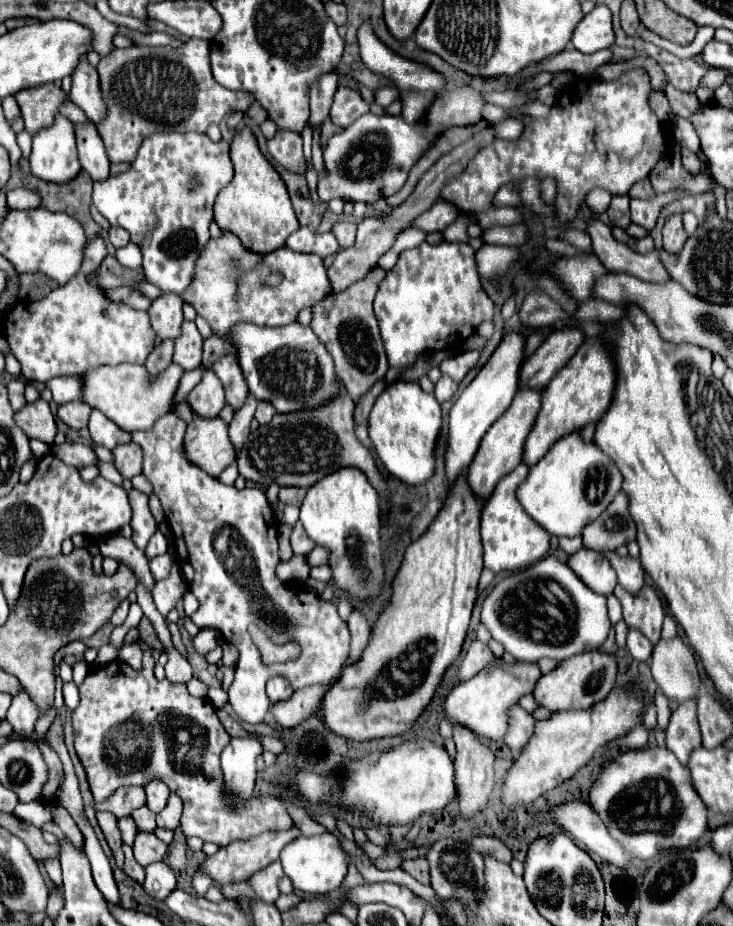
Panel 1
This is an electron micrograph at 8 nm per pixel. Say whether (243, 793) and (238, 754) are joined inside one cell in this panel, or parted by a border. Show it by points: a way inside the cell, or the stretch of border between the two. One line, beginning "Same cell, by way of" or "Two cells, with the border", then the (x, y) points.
Same cell, by way of (239, 774)

